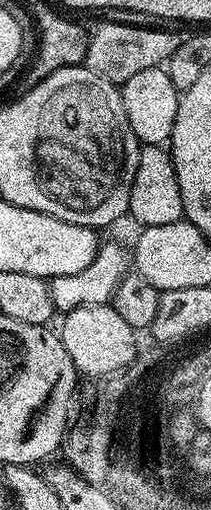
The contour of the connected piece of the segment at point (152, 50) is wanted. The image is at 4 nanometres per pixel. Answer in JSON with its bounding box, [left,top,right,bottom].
[83,22,181,84]

